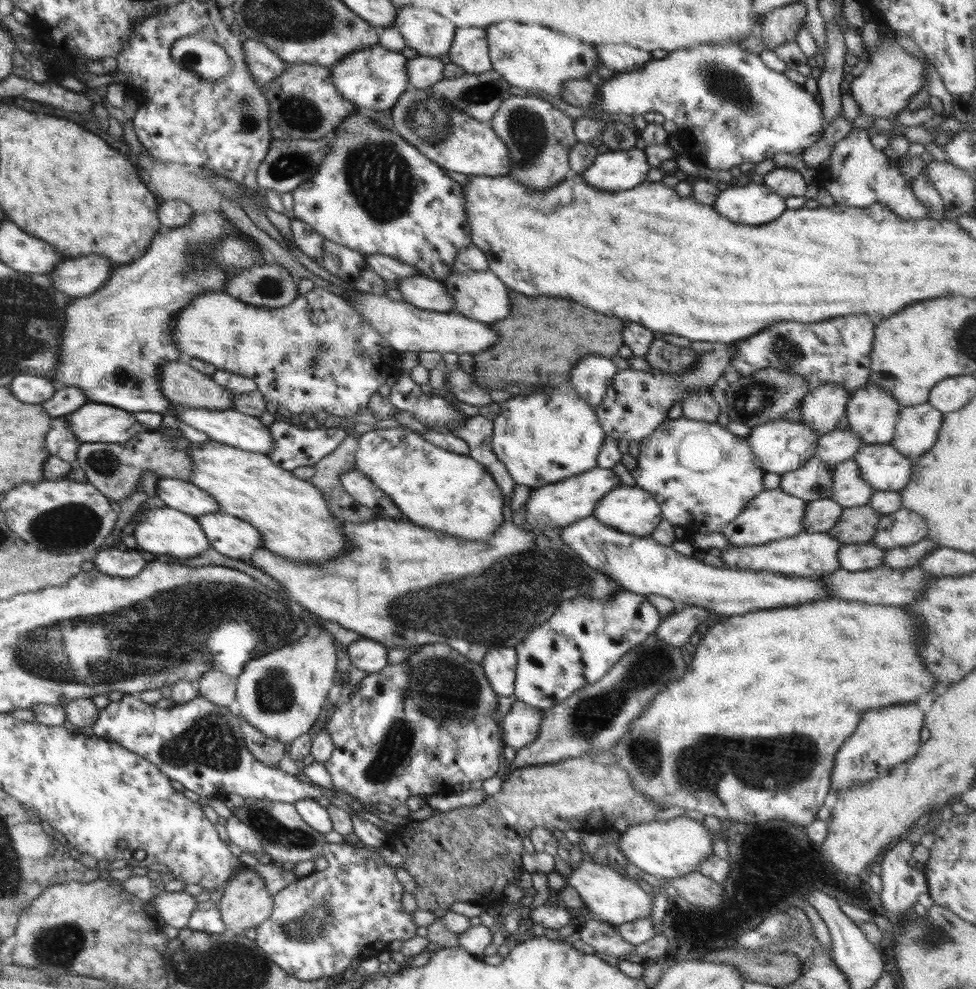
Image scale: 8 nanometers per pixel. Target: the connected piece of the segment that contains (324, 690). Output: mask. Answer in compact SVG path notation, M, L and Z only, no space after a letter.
M310 627L304 636L270 654L253 659L242 668L236 686L237 716L274 740L290 744L312 728L337 677L336 646L325 629Z

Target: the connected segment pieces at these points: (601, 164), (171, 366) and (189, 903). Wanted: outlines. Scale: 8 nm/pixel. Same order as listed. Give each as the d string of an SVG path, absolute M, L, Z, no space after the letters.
M635 147L598 155L594 164L578 176L594 188L612 192L640 185L646 181L650 170L645 151Z
M185 359L166 361L160 367L159 387L160 392L174 404L206 410L234 410L231 401L234 393L216 384L211 375L192 368Z
M162 891L159 895L152 898L156 917L166 925L174 928L183 929L187 926L191 914L197 910L195 897L183 891Z

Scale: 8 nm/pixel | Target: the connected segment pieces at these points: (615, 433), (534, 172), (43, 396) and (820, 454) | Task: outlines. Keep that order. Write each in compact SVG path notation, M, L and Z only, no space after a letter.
M717 342L713 351L699 354L697 363L681 375L665 373L654 368L652 372L635 370L631 367L618 371L612 378L604 398L593 407L605 436L616 442L622 438L629 444L631 441L641 442L667 419L669 410L675 402L683 403L695 393L708 391L726 370L726 366L731 364L734 351L730 343Z
M528 95L509 96L489 121L495 134L510 152L512 164L507 176L530 190L547 190L564 181L571 173L568 154L578 143L574 136L573 121L544 99Z
M22 373L15 377L8 386L16 398L22 402L41 404L48 400L55 392L53 381L34 373Z
M842 424L833 431L821 435L813 457L833 466L852 459L863 446L864 442L849 427Z

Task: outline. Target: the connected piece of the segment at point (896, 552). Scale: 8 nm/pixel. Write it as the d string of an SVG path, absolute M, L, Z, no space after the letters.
M924 538L913 545L894 547L884 553L881 566L893 568L894 570L904 570L915 566L928 551L938 547L942 546L939 546L932 538Z

